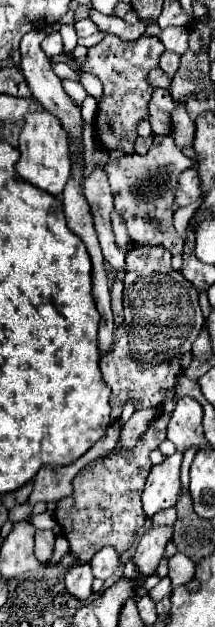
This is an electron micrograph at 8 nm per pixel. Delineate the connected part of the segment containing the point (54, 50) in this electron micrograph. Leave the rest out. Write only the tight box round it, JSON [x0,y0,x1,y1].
[42,33,62,57]

